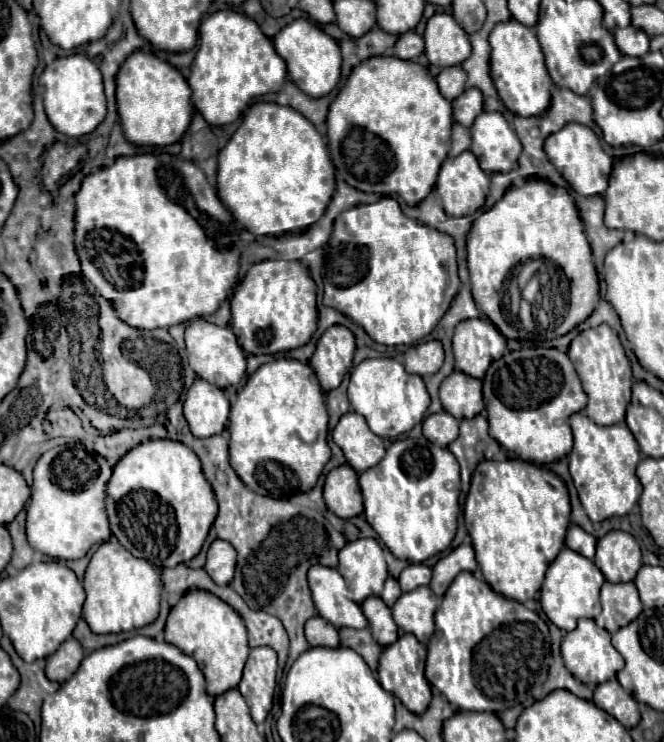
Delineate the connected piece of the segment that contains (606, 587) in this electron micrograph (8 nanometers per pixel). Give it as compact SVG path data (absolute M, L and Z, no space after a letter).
M605 581L601 587L601 613L595 617L595 621L599 627L615 633L615 629L631 623L641 609L643 605L633 583Z

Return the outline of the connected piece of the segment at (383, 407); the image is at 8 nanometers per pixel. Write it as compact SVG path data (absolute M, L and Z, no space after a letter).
M391 357L365 359L353 367L347 393L353 411L361 413L367 419L371 431L391 441L421 423L429 407L429 393L425 389L423 377L407 373L405 367Z

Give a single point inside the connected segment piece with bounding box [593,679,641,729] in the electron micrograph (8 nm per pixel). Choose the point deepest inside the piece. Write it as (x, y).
(610, 696)

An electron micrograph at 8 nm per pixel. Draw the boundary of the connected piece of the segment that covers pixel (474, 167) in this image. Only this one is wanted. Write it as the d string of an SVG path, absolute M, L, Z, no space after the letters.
M467 151L459 157L447 157L443 161L435 193L439 195L447 215L473 215L485 203L489 193L489 177L475 161L475 155Z

